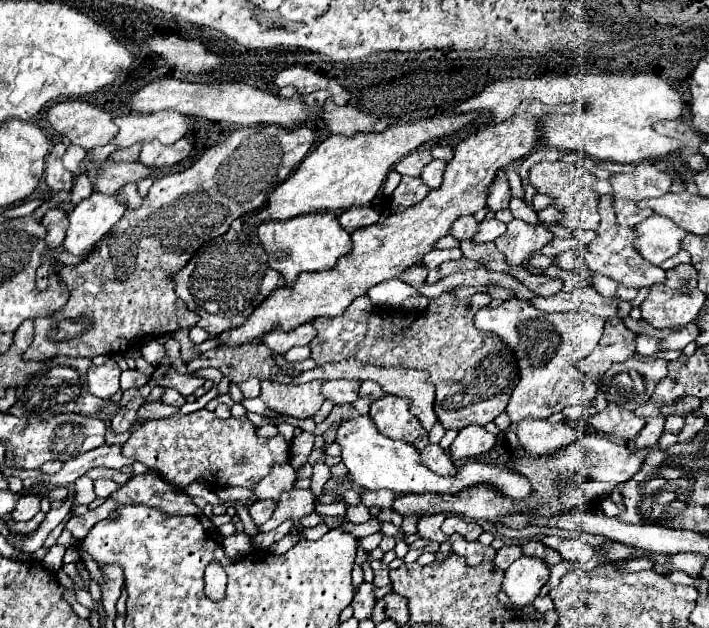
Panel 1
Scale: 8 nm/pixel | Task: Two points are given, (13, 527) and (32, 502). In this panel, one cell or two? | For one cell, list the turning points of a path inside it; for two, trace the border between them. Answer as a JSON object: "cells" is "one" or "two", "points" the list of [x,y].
{"cells":"two","points":[[8,517],[12,518],[14,521],[29,521],[30,519],[34,518],[34,515],[37,515],[39,512],[41,512]]}

